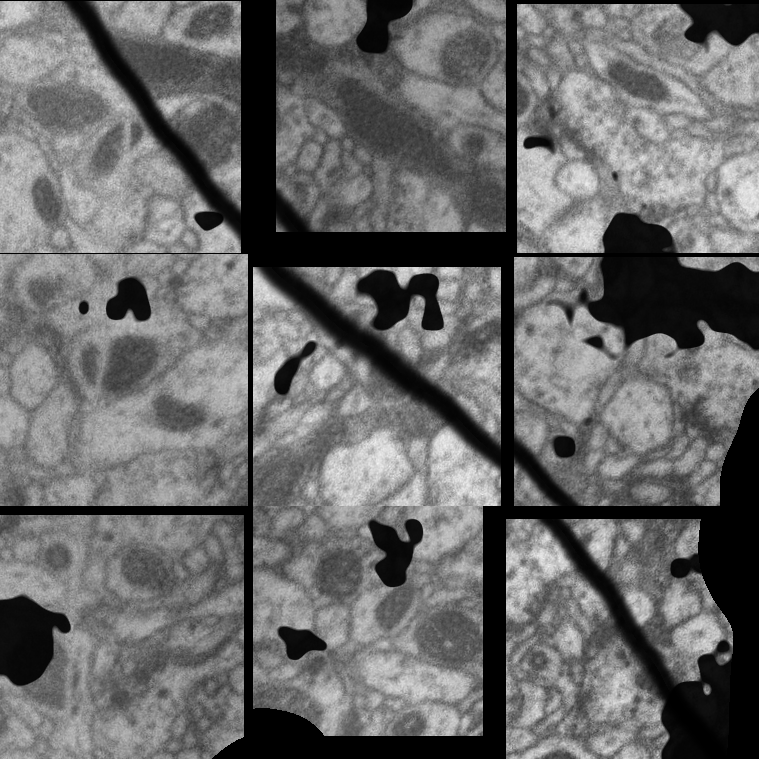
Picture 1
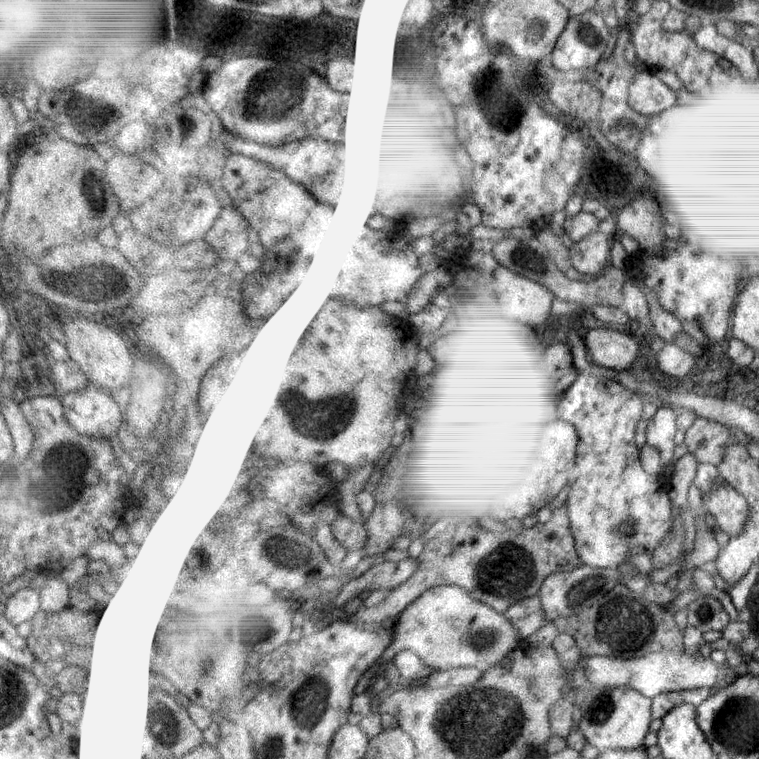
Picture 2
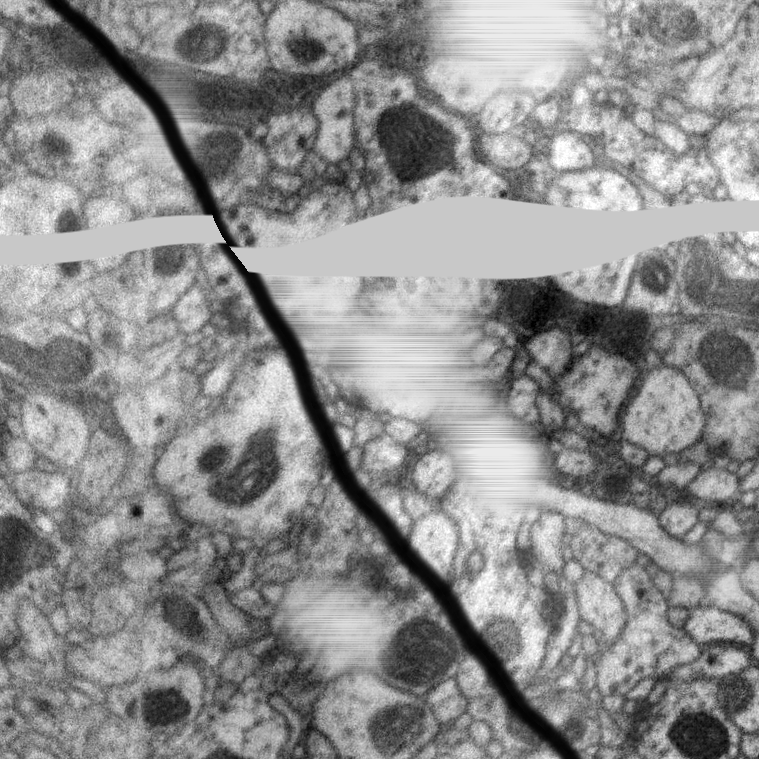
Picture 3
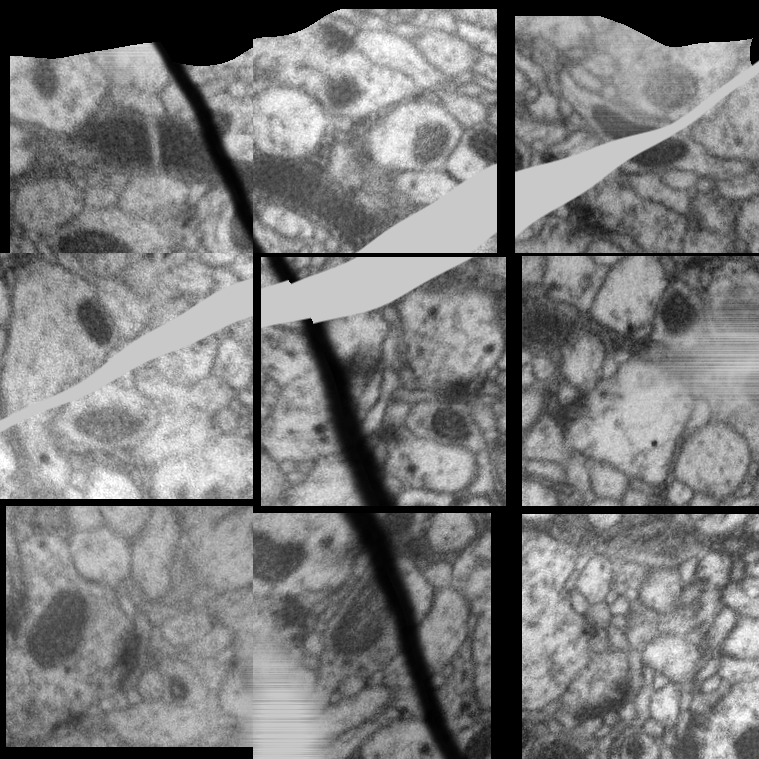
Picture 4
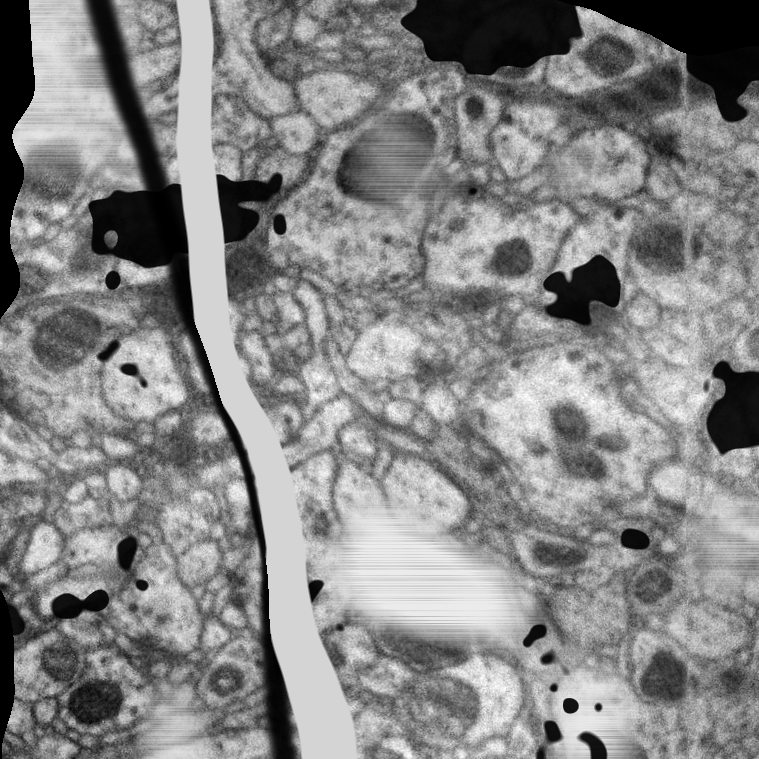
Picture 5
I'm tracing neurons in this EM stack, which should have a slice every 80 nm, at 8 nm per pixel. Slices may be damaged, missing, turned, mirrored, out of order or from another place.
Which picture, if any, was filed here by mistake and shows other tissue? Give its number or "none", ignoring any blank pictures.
none

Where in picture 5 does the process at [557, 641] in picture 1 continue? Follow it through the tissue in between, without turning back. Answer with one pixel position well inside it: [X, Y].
[156, 611]

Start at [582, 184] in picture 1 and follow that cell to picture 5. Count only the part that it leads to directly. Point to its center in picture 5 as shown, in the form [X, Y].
[221, 165]

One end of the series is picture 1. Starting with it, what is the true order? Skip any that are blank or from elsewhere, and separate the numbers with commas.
1, 4, 2, 3, 5

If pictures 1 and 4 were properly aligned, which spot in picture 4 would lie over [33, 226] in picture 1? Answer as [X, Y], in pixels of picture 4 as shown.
[91, 356]

